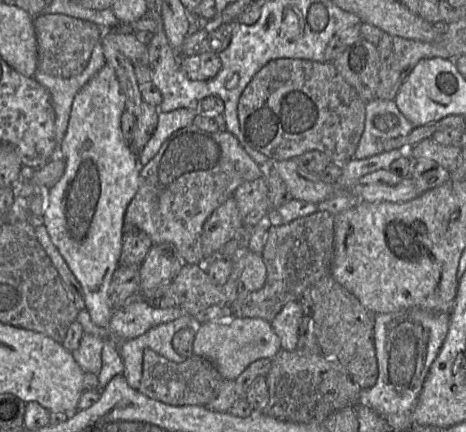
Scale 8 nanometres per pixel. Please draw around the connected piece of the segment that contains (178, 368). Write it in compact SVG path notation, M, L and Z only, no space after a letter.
M146 349L143 355L142 378L137 390L151 399L172 406L206 406L217 395L223 381L223 377L209 359L193 355L184 362L175 363Z

